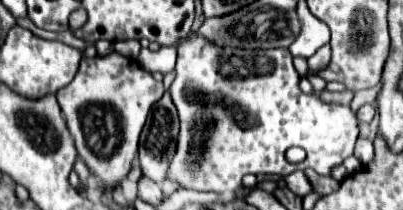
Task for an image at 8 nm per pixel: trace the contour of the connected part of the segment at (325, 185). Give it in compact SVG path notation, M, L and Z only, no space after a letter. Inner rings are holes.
M304 170L304 174L310 180L314 192L318 192L318 194L330 194L332 190L336 190L340 186L336 180L326 178L326 176L318 176L314 170Z

